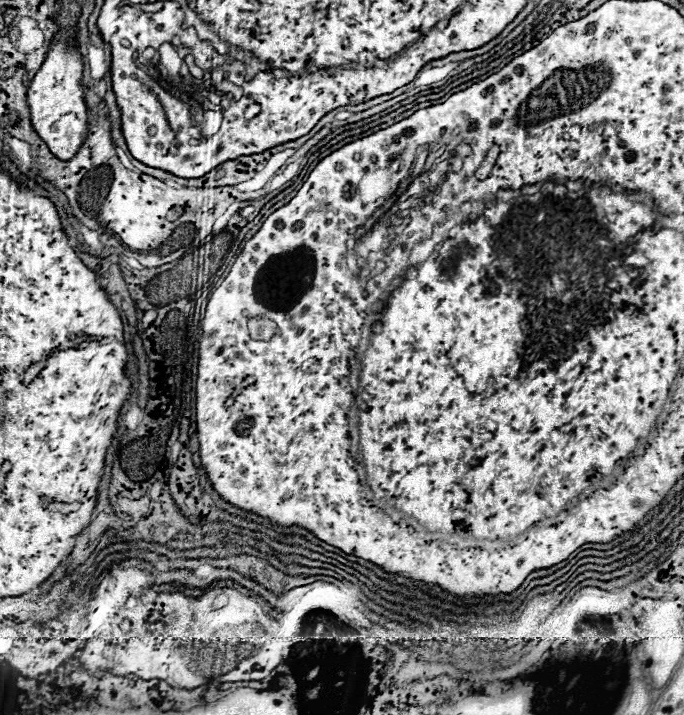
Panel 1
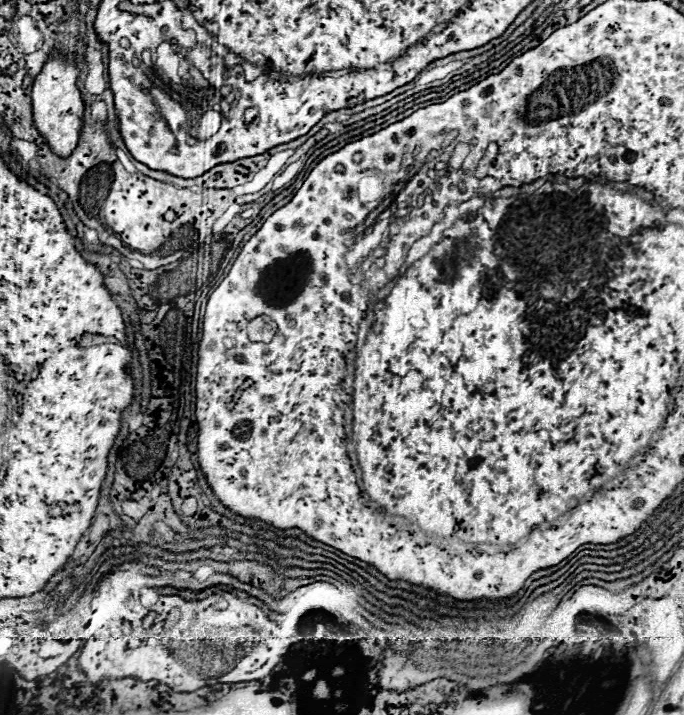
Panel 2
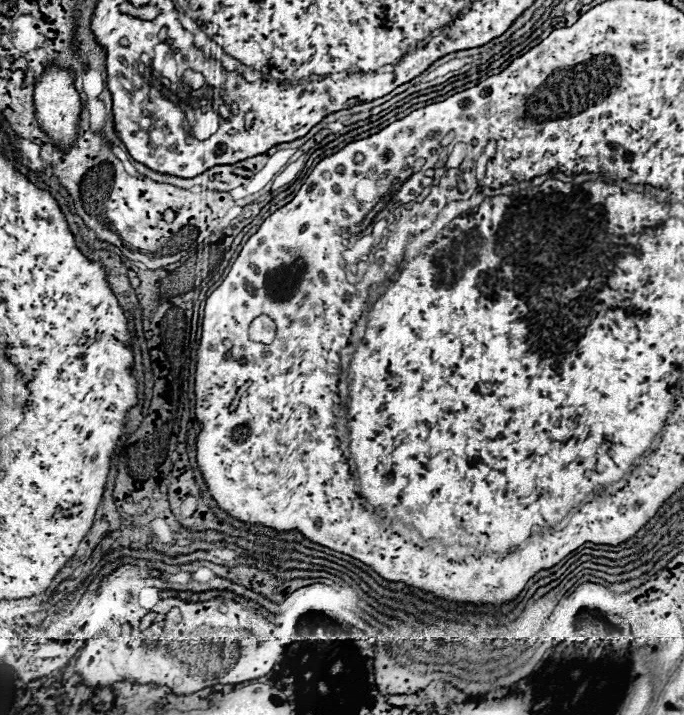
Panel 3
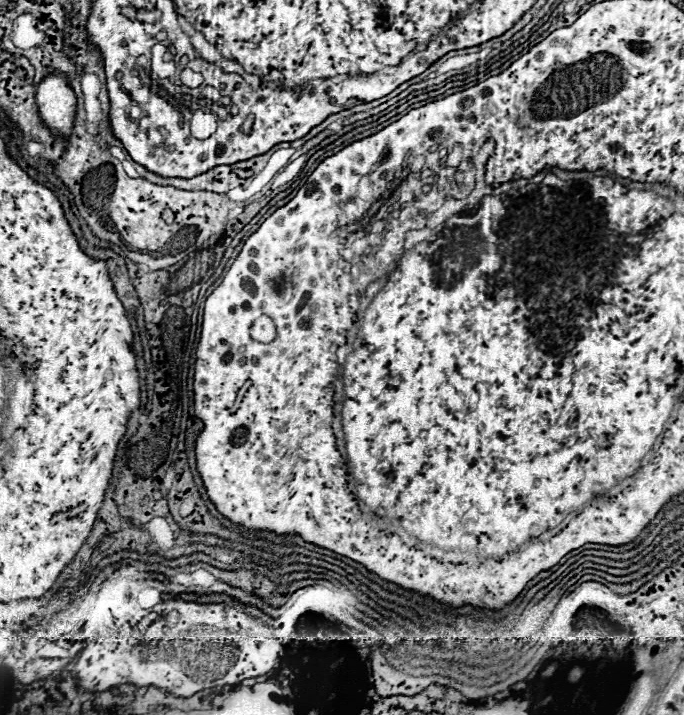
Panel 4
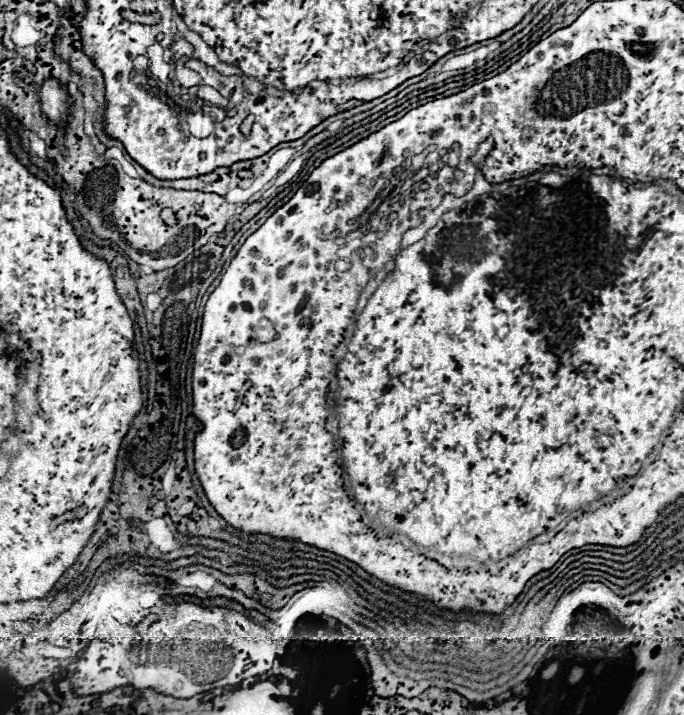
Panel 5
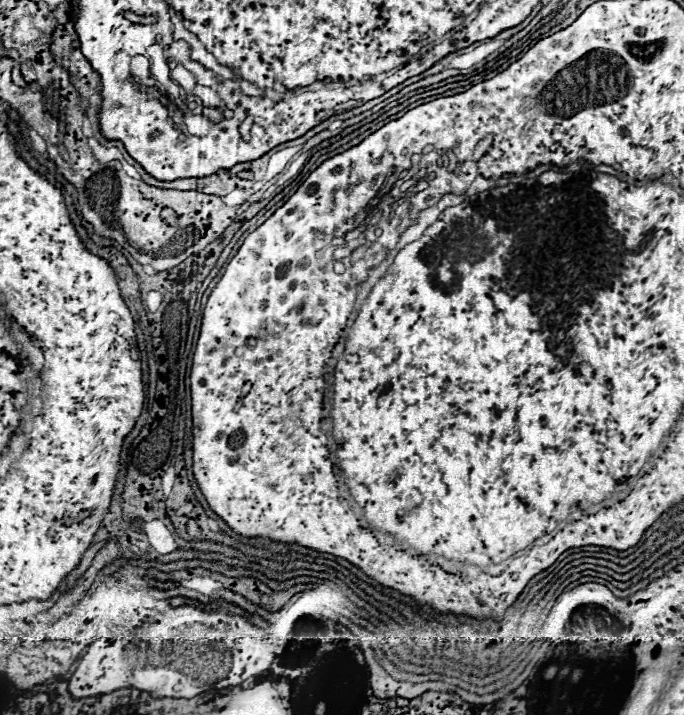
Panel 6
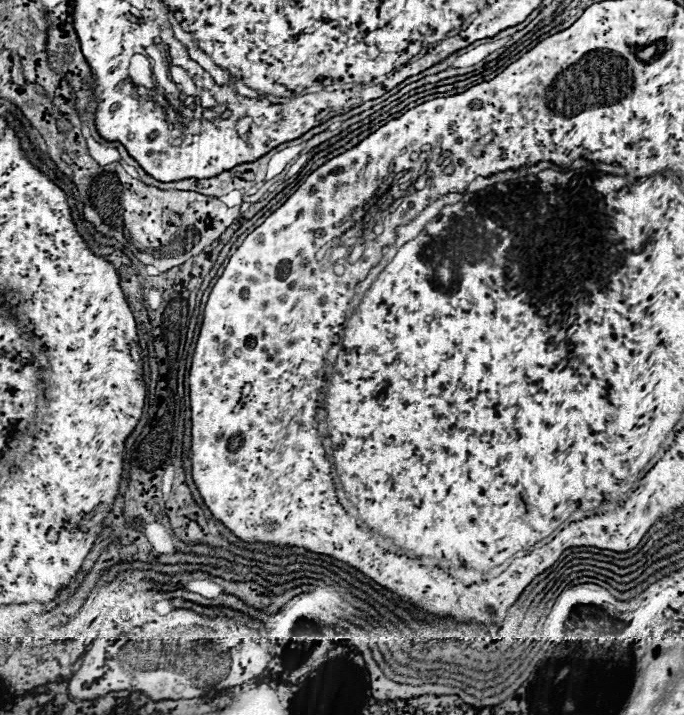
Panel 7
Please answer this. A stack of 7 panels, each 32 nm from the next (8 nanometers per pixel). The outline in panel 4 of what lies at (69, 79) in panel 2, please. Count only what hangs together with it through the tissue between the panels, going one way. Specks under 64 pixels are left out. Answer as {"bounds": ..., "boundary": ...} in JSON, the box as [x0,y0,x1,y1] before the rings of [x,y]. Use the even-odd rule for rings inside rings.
{"bounds":[36,74,76,136],"boundary":[[[62,74],[46,76],[36,92],[40,118],[56,136],[70,136],[76,114],[76,96]]]}

